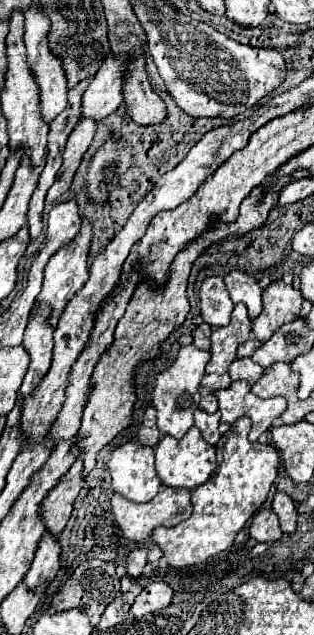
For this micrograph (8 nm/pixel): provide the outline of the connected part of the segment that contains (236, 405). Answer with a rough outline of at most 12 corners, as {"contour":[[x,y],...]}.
{"contour":[[245,381],[215,393],[221,421],[251,417],[257,441],[287,409],[283,397],[261,399]]}

